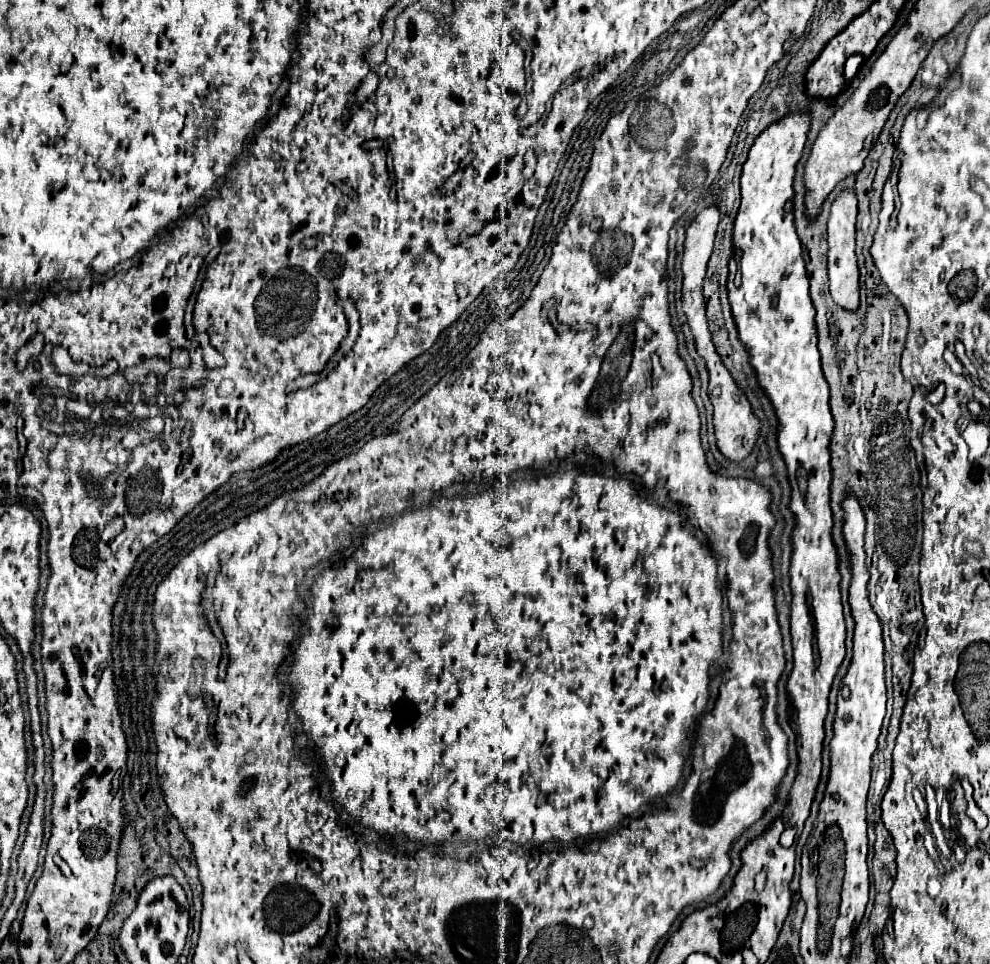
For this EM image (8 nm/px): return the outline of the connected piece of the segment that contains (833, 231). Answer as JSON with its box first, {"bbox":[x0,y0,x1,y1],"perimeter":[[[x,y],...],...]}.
{"bbox":[829,190,859,310],"perimeter":[[[851,190],[841,192],[833,206],[829,216],[829,290],[833,300],[843,306],[845,310],[857,310],[859,308],[859,266],[855,256],[855,220],[857,220],[857,198]]]}

